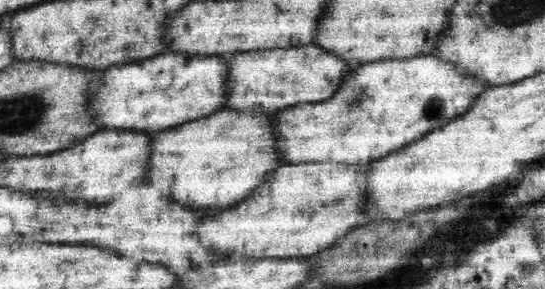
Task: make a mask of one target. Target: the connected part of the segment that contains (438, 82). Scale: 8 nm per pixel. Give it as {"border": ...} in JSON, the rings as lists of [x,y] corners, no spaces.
{"border":[[[429,55],[411,59],[381,60],[350,67],[343,77],[337,93],[319,103],[297,103],[279,110],[275,150],[285,163],[309,163],[309,161],[333,161],[333,163],[369,163],[389,155],[427,135],[429,131],[453,122],[453,119],[469,111],[477,97],[489,91],[489,84],[465,74],[461,67],[453,66],[449,60]]]}

